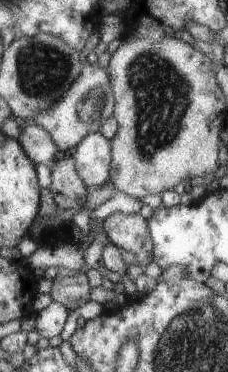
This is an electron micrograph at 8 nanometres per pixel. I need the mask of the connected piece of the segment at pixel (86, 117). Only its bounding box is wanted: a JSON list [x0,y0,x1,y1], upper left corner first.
[26,63,115,155]

